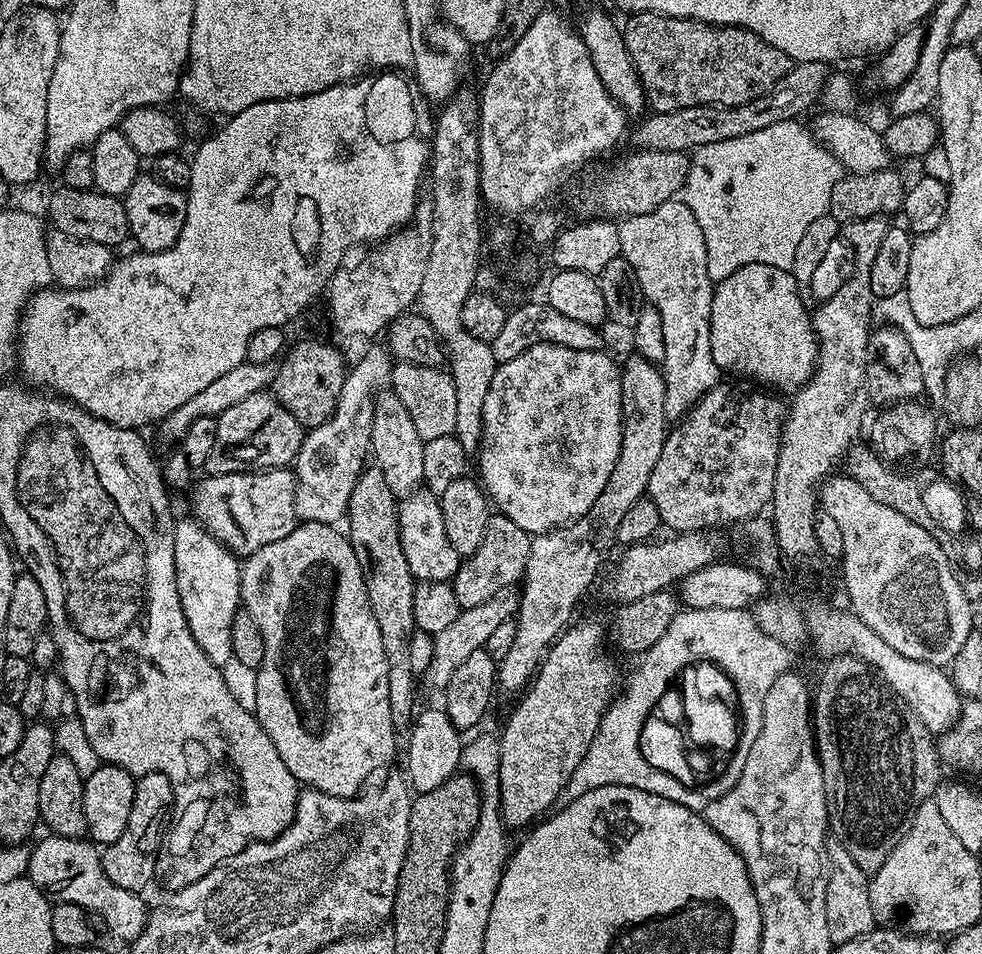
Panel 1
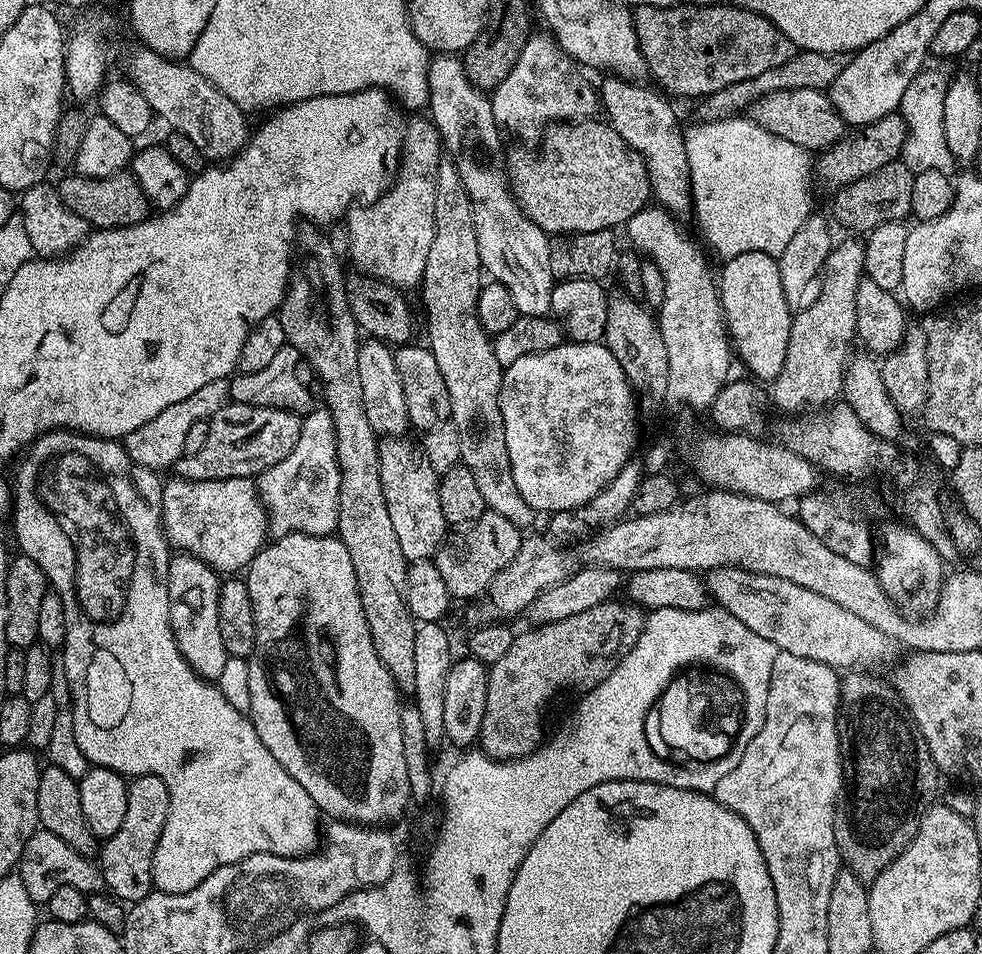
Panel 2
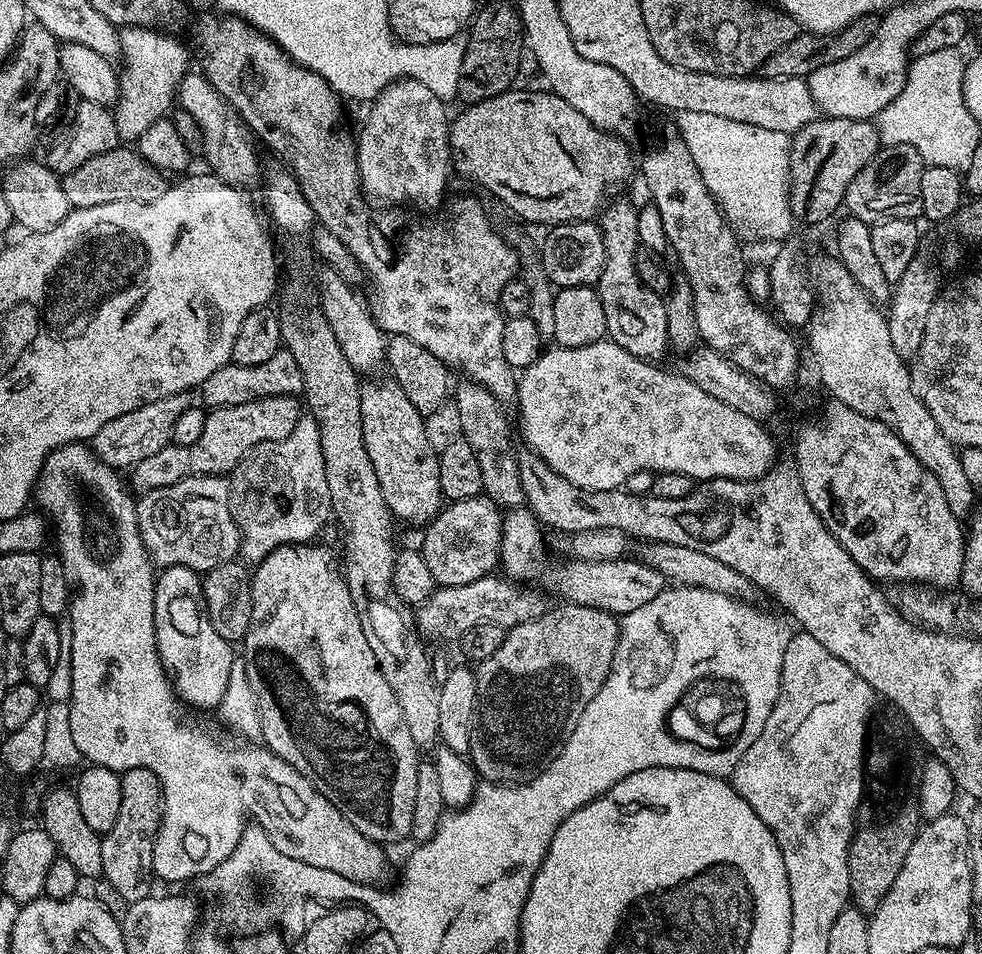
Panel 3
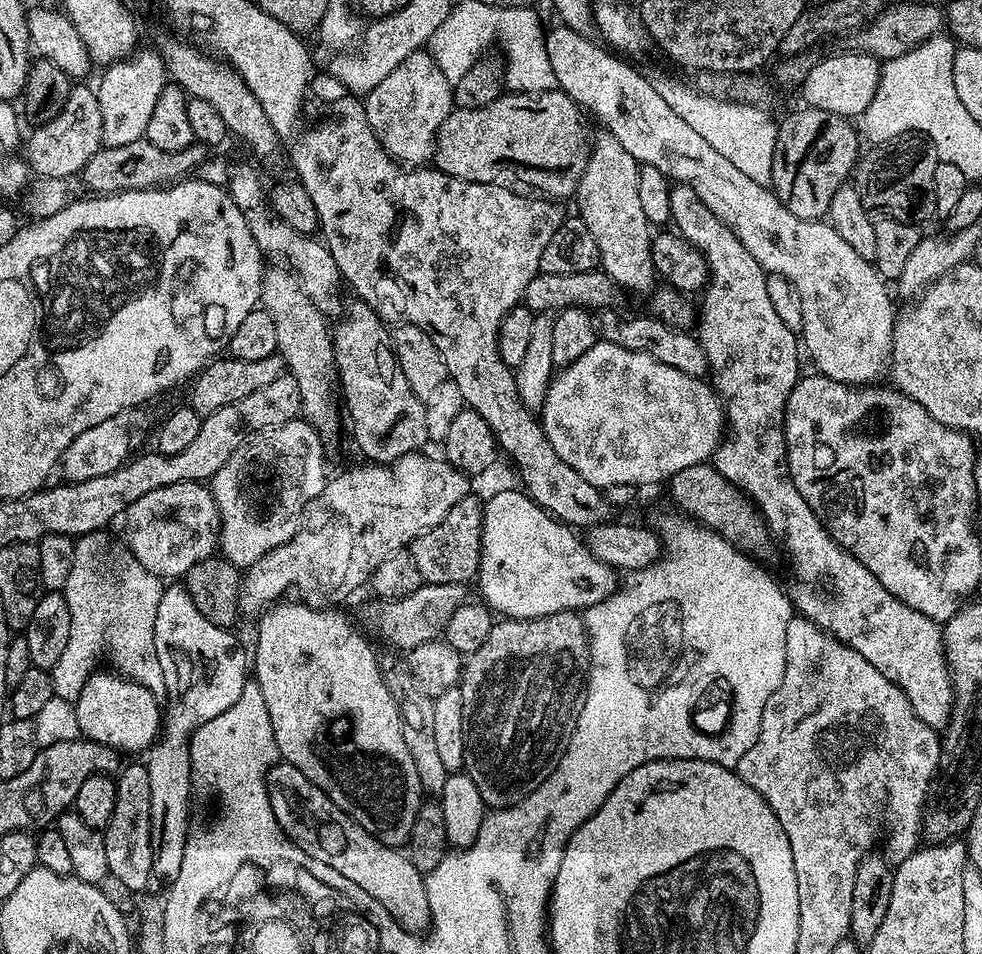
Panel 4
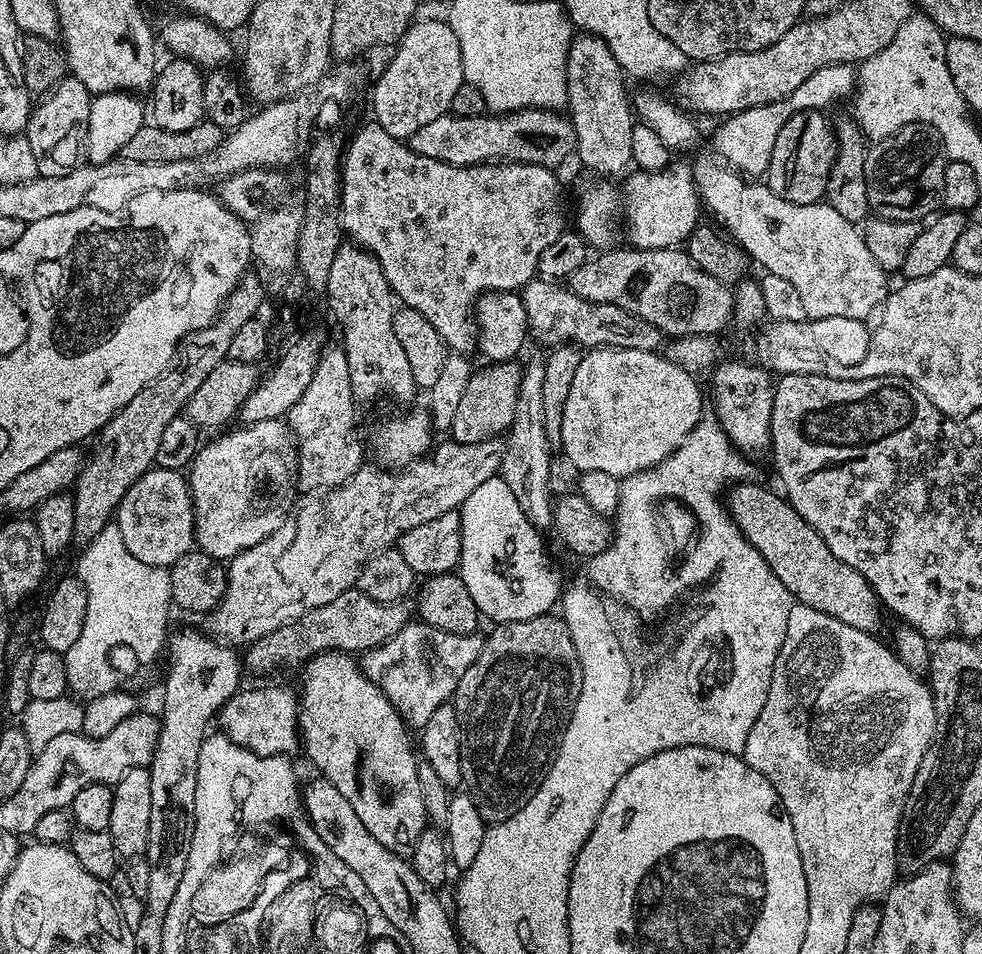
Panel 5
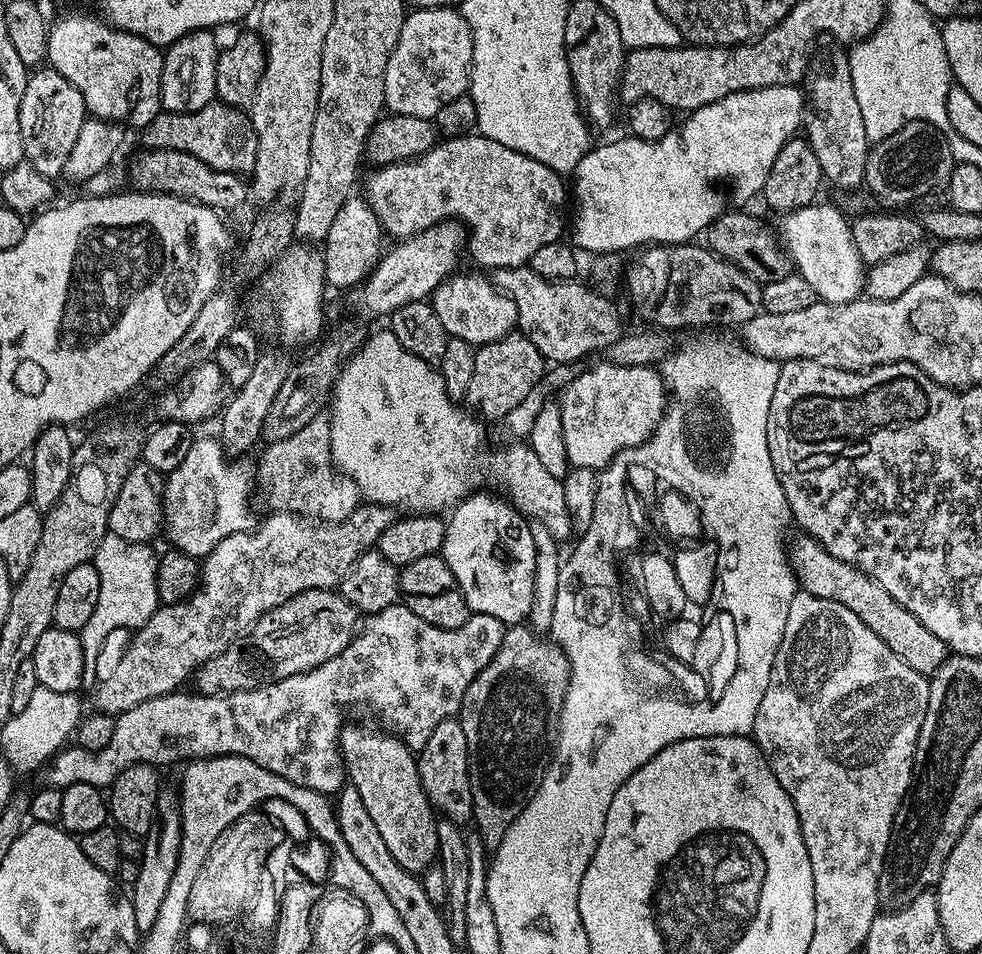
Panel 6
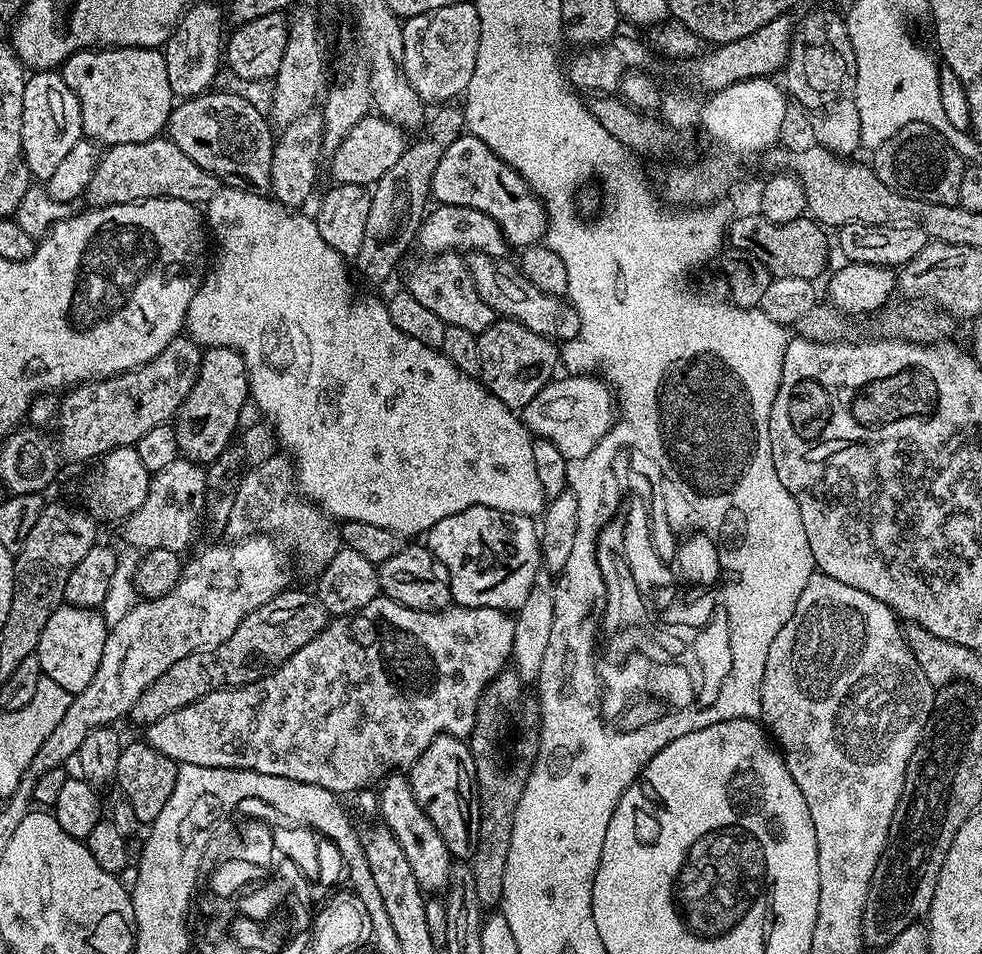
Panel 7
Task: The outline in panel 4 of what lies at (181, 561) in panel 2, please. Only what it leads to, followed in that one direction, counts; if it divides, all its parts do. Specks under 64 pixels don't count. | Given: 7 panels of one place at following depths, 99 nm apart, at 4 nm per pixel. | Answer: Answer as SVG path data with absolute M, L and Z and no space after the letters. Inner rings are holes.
M183 586L165 587L158 605L157 617L154 621L154 643L158 650L163 677L166 682L168 701L162 712L160 731L151 748L147 749L146 767L150 774L150 846L154 857L154 872L164 882L170 882L178 874L180 855L186 850L190 839L188 832L188 807L192 804L192 794L188 791L190 781L190 742L194 730L210 718L218 718L225 710L230 710L234 702L238 702L242 694L242 686L250 678L250 656L244 653L242 645L236 641L235 631L214 626L210 618L202 618L198 606L194 606L194 598Z

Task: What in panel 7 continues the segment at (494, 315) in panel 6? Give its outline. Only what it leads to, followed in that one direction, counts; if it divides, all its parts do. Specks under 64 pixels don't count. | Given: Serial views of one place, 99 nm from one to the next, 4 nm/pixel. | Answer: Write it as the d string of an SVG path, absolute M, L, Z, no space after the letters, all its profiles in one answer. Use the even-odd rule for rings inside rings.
M441 252L429 255L429 260L424 260L408 276L407 291L422 302L433 314L442 318L445 326L453 324L462 326L477 334L484 332L492 324L494 313L482 298L478 298L478 290L474 290L474 278L470 278L468 261L459 252Z

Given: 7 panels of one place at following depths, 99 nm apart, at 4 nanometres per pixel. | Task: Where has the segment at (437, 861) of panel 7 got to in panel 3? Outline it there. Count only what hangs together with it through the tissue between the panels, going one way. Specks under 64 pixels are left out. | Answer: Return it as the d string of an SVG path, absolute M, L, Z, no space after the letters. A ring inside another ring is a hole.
M287 544L255 565L251 573L250 630L242 641L246 678L250 678L254 698L258 698L263 747L294 766L363 836L389 846L412 835L418 749L410 738L406 718L402 718L398 698L378 670L374 650L362 634L348 582L337 561L335 564L331 554L318 545Z

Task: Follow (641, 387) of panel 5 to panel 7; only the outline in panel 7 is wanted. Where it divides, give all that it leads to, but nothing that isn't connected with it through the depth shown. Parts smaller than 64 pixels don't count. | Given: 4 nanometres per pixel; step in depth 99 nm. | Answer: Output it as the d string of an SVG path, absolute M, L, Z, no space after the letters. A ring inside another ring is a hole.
M568 374L565 377L565 380L553 379L544 385L541 392L534 394L531 402L522 409L522 419L533 437L549 440L554 446L558 446L558 450L571 462L586 458L586 454L590 454L600 445L602 438L612 429L617 419L618 404L614 399L613 389L609 388L603 379L592 374Z

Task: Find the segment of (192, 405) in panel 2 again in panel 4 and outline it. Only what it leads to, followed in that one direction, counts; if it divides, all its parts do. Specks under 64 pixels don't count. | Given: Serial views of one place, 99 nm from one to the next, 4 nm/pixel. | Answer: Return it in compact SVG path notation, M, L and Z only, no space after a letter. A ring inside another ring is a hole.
M143 407L127 408L122 410L122 414L114 414L114 418L106 418L106 422L98 422L98 426L90 426L86 434L78 434L60 459L59 475L64 475L61 477L69 484L77 484L90 478L102 478L102 474L110 474L127 464L134 454L145 447L144 439L147 436L149 439L154 428L154 420L152 424L144 411Z

